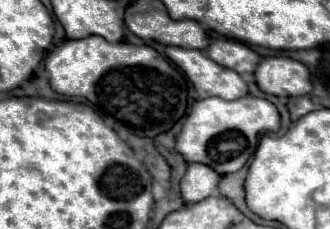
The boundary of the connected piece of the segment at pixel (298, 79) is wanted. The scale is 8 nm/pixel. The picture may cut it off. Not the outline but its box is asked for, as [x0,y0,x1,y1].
[255,56,313,96]

